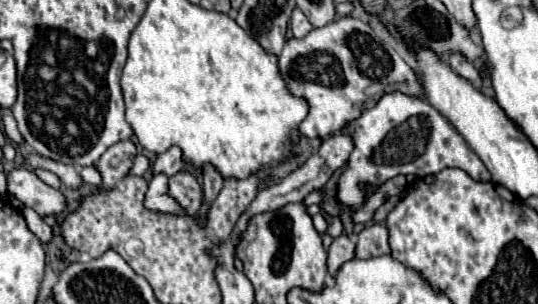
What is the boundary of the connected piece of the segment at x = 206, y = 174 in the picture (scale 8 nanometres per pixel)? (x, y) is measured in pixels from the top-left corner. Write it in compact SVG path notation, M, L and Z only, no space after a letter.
M207 163L205 169L203 169L203 191L205 191L205 205L203 205L203 209L201 209L203 215L207 213L209 203L217 197L217 193L219 193L221 187L223 187L223 177L221 177L221 173L219 173L211 163Z

